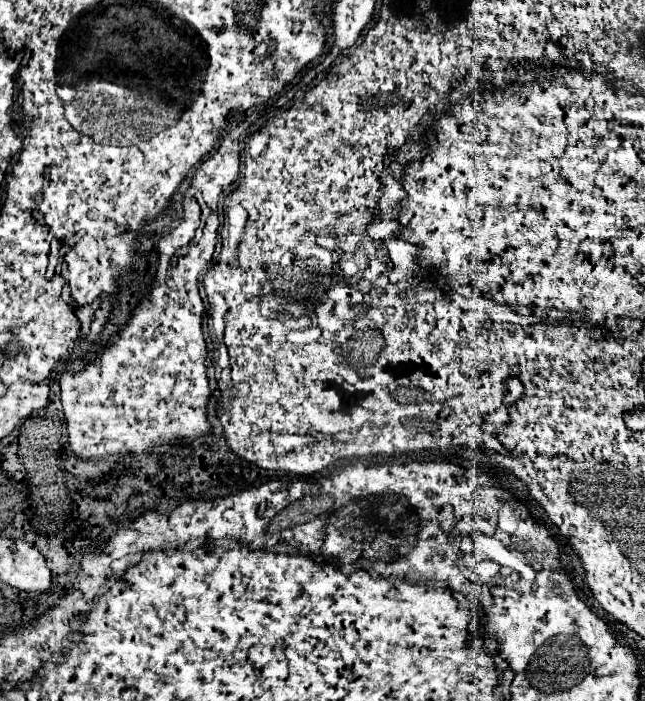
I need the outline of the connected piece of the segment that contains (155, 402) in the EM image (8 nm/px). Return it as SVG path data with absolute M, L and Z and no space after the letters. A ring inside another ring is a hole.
M252 113L240 125L234 128L227 137L220 140L217 153L209 157L195 173L191 189L185 193L185 219L175 231L165 235L159 241L159 267L151 293L135 307L133 317L123 327L123 331L107 343L107 349L101 357L93 361L91 367L79 373L63 373L61 377L61 403L67 421L69 447L77 459L95 459L103 455L141 455L149 453L153 447L173 443L181 437L211 437L213 427L207 421L207 403L211 397L207 367L205 367L205 339L201 331L203 321L203 301L199 297L199 273L209 269L211 255L215 251L217 237L217 201L219 197L237 181L240 168L241 144L239 136L261 115ZM195 193L201 193L203 201L211 209L211 215L201 223L201 205L195 199Z

